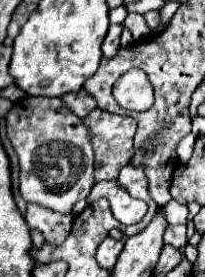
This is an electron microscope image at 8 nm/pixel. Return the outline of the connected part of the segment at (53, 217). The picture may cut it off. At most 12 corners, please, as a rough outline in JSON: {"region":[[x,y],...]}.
{"region":[[36,203],[26,207],[28,227],[54,245],[68,237],[72,215]]}

